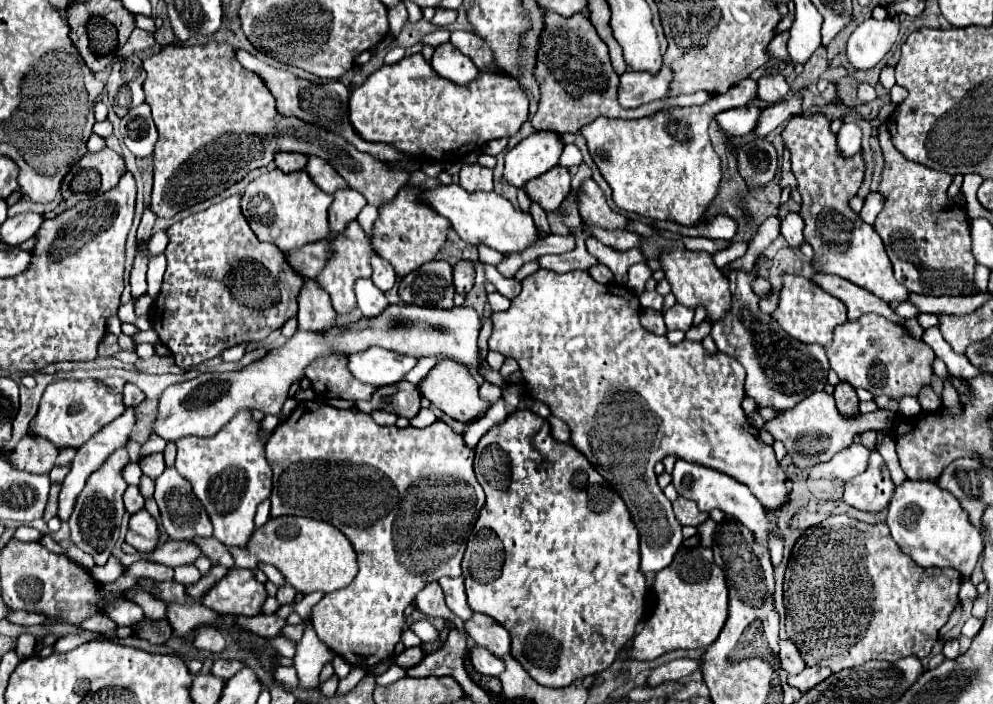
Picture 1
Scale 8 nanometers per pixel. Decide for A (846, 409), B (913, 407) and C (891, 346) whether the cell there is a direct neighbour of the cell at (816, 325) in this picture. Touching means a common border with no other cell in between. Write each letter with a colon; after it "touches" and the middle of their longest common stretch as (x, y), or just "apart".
A: apart
B: apart
C: touches (833, 333)

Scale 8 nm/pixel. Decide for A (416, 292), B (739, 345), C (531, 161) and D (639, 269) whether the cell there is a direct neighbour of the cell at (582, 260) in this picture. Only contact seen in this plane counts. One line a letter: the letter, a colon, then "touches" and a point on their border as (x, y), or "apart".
A: apart
B: apart
C: apart
D: apart

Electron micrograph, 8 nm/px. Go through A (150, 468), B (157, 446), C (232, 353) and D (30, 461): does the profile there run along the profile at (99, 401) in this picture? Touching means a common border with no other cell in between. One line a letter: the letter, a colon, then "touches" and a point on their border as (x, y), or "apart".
A: apart
B: apart
C: apart
D: touches (49, 440)

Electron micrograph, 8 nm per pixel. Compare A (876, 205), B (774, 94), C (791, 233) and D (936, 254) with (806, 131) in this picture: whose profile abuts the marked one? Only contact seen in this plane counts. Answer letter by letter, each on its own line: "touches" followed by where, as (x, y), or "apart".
A: touches (863, 220)
B: apart
C: touches (803, 226)
D: touches (889, 259)

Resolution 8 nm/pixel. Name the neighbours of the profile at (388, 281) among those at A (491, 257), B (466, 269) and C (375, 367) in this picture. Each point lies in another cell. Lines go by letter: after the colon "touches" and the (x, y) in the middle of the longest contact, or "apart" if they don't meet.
A: apart
B: apart
C: apart

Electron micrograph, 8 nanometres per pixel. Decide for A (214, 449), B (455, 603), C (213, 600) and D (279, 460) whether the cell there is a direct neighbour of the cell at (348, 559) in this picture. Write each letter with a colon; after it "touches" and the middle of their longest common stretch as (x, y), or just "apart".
A: touches (247, 543)
B: apart
C: touches (243, 568)
D: touches (341, 532)

